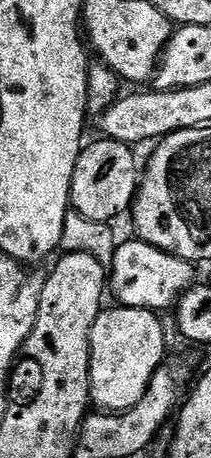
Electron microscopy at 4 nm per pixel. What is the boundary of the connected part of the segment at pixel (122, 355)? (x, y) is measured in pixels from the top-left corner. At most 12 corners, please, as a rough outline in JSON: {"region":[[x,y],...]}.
{"region":[[103,308],[90,400],[123,413],[167,360],[157,312]]}

